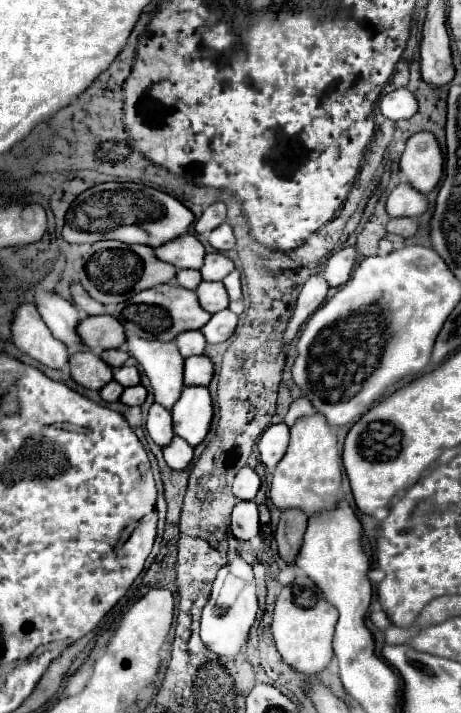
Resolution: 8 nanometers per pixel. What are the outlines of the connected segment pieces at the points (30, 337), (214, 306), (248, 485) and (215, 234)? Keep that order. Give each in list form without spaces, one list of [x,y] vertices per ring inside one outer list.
[[[19,304],[19,308],[15,310],[11,340],[19,350],[49,368],[63,368],[69,360],[65,344],[53,338],[51,330],[41,320],[35,304]]]
[[[201,282],[195,294],[199,298],[199,306],[209,314],[225,310],[229,304],[229,296],[221,282]]]
[[[245,466],[245,468],[239,470],[239,474],[233,480],[233,494],[239,500],[255,500],[259,484],[261,484],[261,480],[255,474],[255,470]]]
[[[221,224],[217,226],[211,234],[209,234],[209,244],[219,250],[219,252],[227,252],[227,250],[233,250],[235,248],[235,236],[233,236],[233,230],[229,224]]]

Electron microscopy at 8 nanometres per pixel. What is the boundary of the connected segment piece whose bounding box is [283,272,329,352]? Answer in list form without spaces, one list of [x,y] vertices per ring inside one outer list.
[[[317,272],[317,274],[311,274],[311,276],[309,276],[309,280],[305,282],[305,286],[303,286],[299,298],[297,298],[293,316],[289,318],[287,328],[285,328],[285,332],[283,332],[283,350],[285,350],[285,352],[287,352],[285,346],[289,346],[291,340],[297,336],[301,324],[323,304],[325,296],[327,296],[327,290],[329,290],[329,286],[325,286],[323,272]]]

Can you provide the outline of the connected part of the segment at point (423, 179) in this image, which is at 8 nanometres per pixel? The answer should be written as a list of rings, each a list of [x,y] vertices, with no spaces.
[[[413,134],[399,160],[399,172],[405,182],[421,194],[431,192],[443,174],[443,154],[433,134]]]

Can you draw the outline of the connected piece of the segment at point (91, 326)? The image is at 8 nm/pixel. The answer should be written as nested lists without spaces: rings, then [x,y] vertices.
[[[87,316],[77,324],[77,334],[89,350],[119,348],[125,342],[125,330],[113,316]]]

